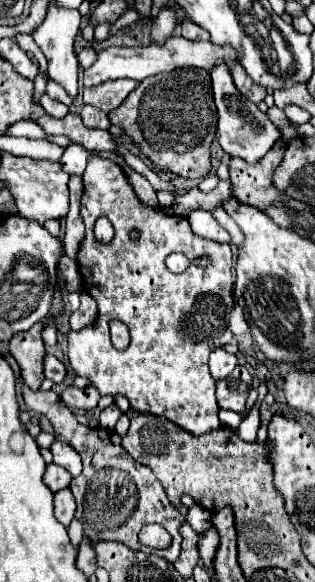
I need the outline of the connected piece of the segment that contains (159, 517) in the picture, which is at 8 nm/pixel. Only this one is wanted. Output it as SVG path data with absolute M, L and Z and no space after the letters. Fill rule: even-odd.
M23 385L23 399L31 411L45 413L55 433L61 435L63 441L67 441L83 457L83 471L79 477L71 481L69 489L75 495L75 501L77 501L75 519L83 523L85 537L91 543L117 541L131 549L155 553L167 561L175 561L181 551L179 525L185 521L185 517L169 503L163 491L163 485L157 481L151 469L143 465L137 467L137 461L121 447L121 439L115 431L91 429L91 427L81 425L53 391L31 391L29 387ZM147 523L159 523L171 533L173 543L169 549L153 549L139 543L137 535L141 527L145 527Z

